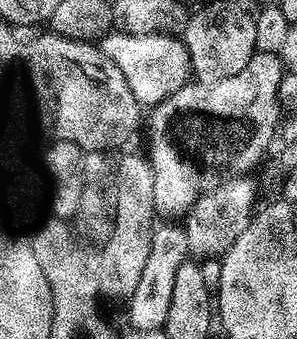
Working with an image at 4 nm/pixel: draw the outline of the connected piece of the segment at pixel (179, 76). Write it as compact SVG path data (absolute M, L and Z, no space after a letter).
M109 33L99 40L98 48L122 73L134 101L151 109L166 101L178 89L189 86L192 66L183 38L175 35L122 35Z

